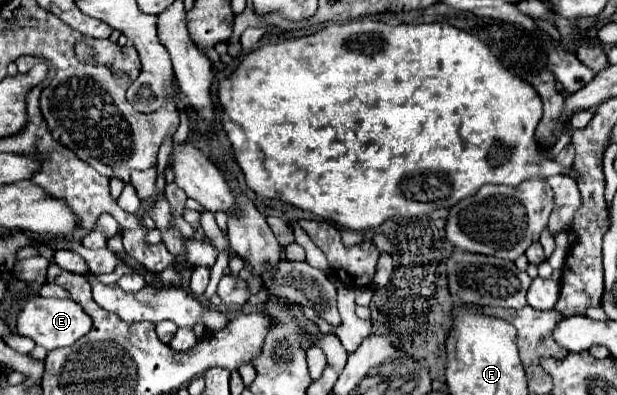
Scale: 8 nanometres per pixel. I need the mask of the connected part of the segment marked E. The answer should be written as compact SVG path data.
M33 296L23 304L23 308L17 314L17 332L21 336L31 338L35 344L39 344L47 350L55 350L55 348L61 348L61 346L71 346L75 340L79 340L89 330L91 330L91 318L71 298L57 300L57 298Z

